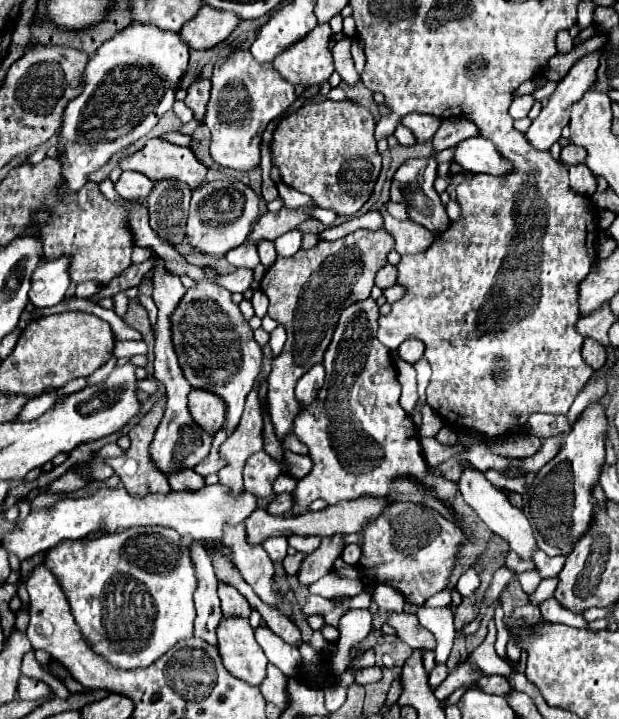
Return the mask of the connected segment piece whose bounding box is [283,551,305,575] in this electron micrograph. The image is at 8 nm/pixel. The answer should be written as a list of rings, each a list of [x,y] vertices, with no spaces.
[[[295,553],[295,555],[289,555],[289,561],[283,561],[283,567],[285,567],[285,573],[287,575],[295,575],[299,571],[299,563],[305,559],[305,553]]]

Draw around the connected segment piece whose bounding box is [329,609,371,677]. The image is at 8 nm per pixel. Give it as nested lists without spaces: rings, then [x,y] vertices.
[[[349,609],[339,623],[339,641],[337,641],[337,653],[333,659],[329,659],[329,669],[333,675],[345,673],[345,667],[349,665],[351,649],[355,649],[371,631],[371,613],[367,609]]]

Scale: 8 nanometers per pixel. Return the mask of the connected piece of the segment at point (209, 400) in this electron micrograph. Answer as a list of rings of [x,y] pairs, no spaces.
[[[193,389],[189,393],[189,413],[199,427],[215,433],[223,425],[223,415],[227,413],[227,407],[223,407],[223,399],[219,399],[219,395]]]

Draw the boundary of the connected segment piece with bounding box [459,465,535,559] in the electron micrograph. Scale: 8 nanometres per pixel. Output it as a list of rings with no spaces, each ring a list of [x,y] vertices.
[[[465,465],[463,471],[461,471],[461,479],[459,479],[459,491],[461,491],[465,503],[471,505],[471,507],[477,511],[477,515],[485,521],[485,525],[487,525],[493,533],[501,535],[501,537],[509,543],[509,547],[511,547],[513,551],[517,551],[523,559],[531,557],[531,551],[535,549],[535,539],[533,539],[531,525],[529,525],[527,517],[523,515],[521,509],[513,507],[513,505],[509,503],[509,499],[485,479],[485,475],[483,475],[481,471],[477,471],[477,469]]]

